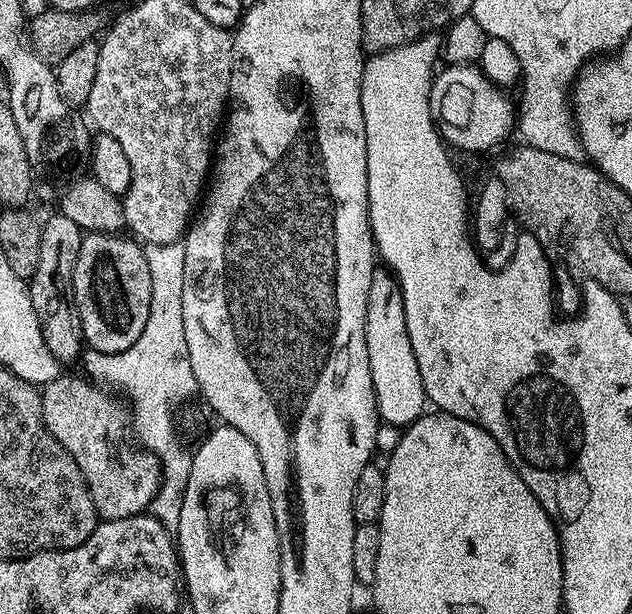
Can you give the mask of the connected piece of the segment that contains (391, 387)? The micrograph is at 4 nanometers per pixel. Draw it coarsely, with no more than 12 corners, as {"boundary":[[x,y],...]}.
{"boundary":[[375,271],[364,338],[383,425],[428,401],[398,282]]}

